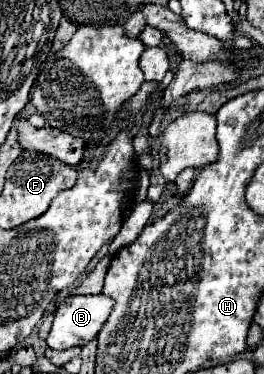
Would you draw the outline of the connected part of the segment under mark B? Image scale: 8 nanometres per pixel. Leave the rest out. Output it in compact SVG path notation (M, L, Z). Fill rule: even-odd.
M104 293L74 295L58 305L52 331L46 339L52 349L84 347L98 337L102 325L112 313L114 301Z

